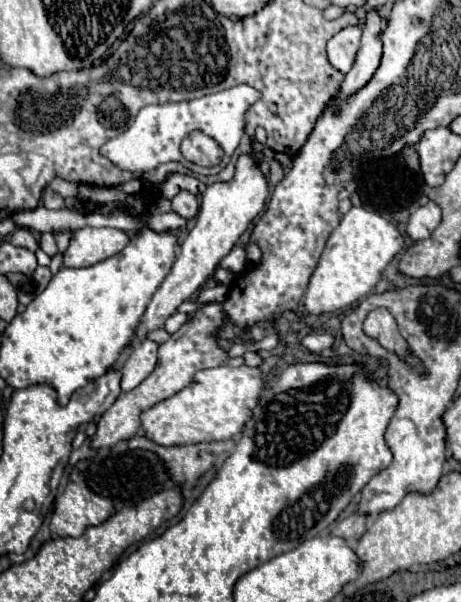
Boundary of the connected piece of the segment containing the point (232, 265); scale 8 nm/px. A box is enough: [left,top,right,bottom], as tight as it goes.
[220,245,246,273]

